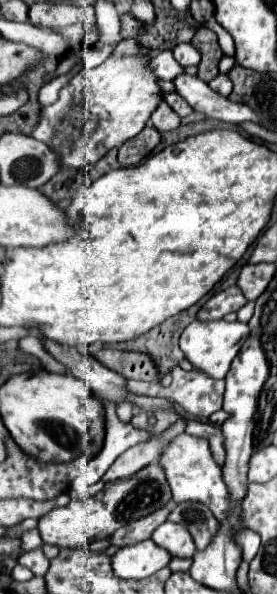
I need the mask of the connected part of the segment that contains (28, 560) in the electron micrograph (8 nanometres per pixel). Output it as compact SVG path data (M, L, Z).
M36 548L36 550L24 552L18 558L18 564L30 568L34 572L34 576L45 576L46 572L48 572L48 566L50 566L50 560L44 556L42 548Z

